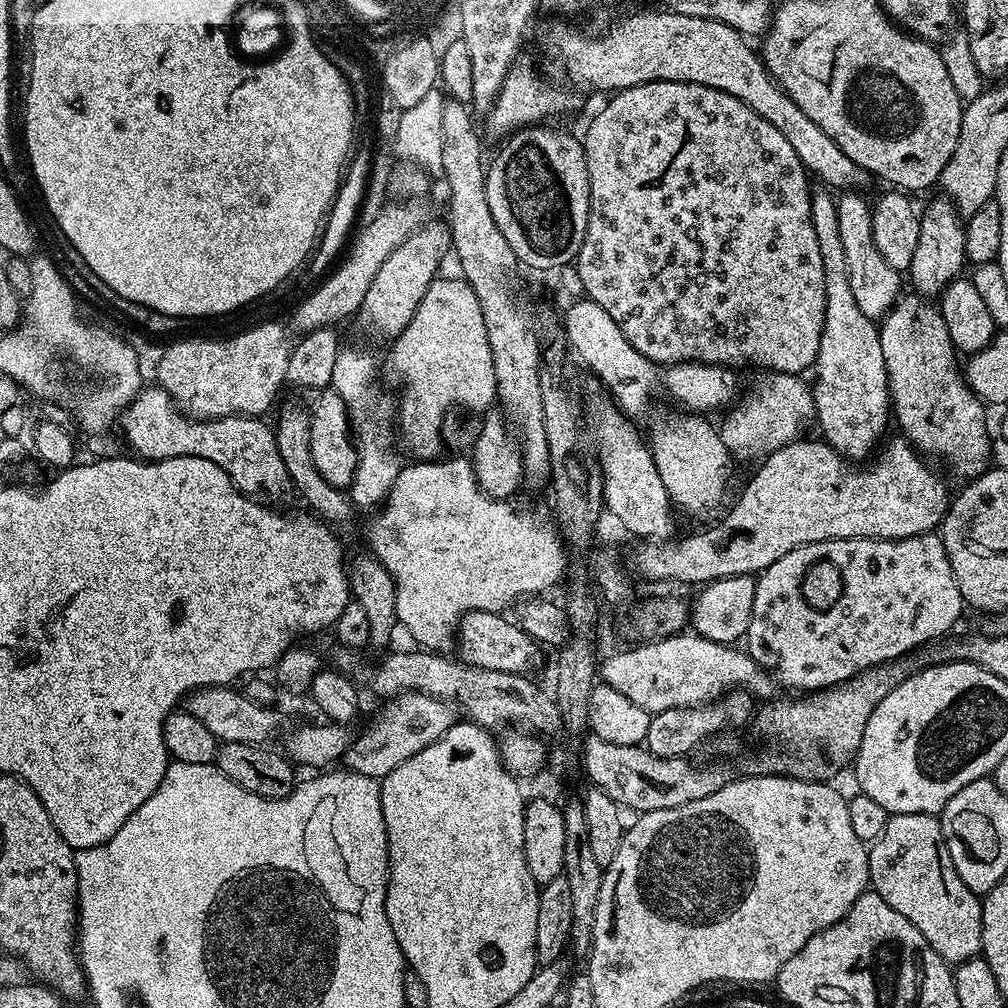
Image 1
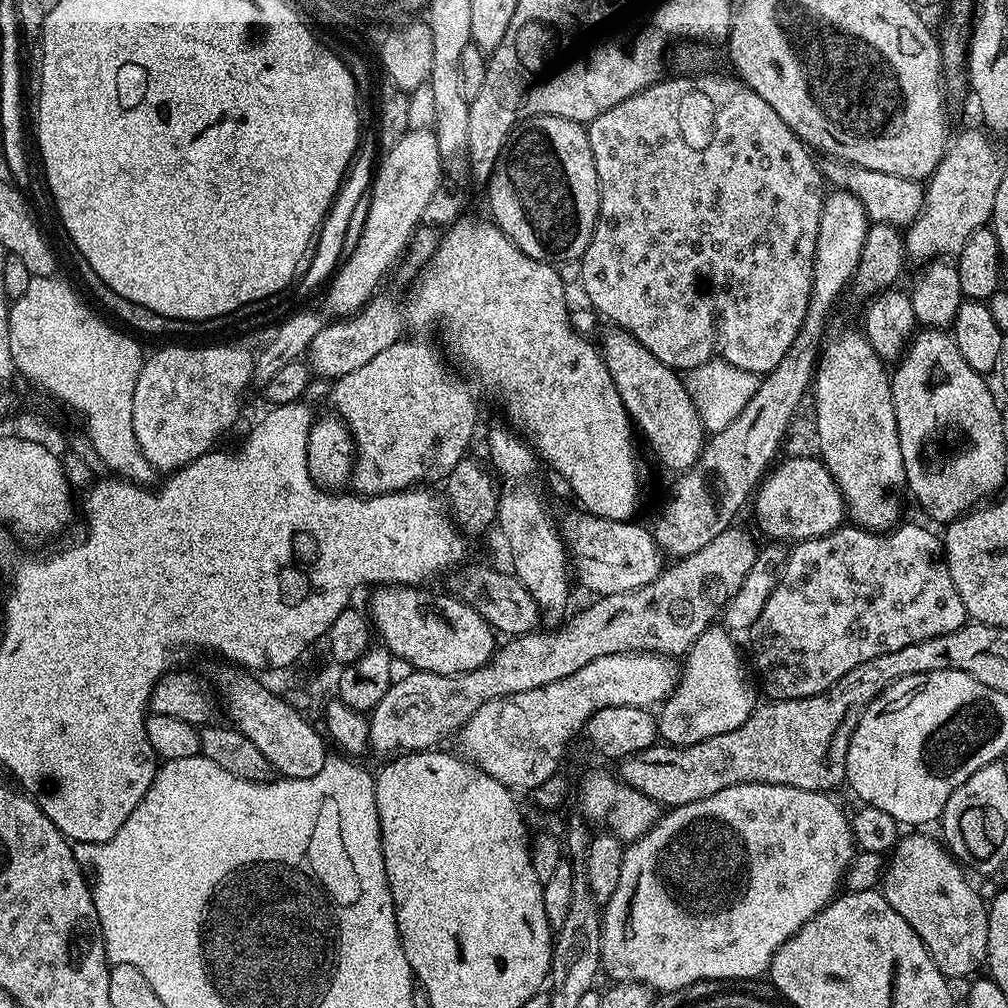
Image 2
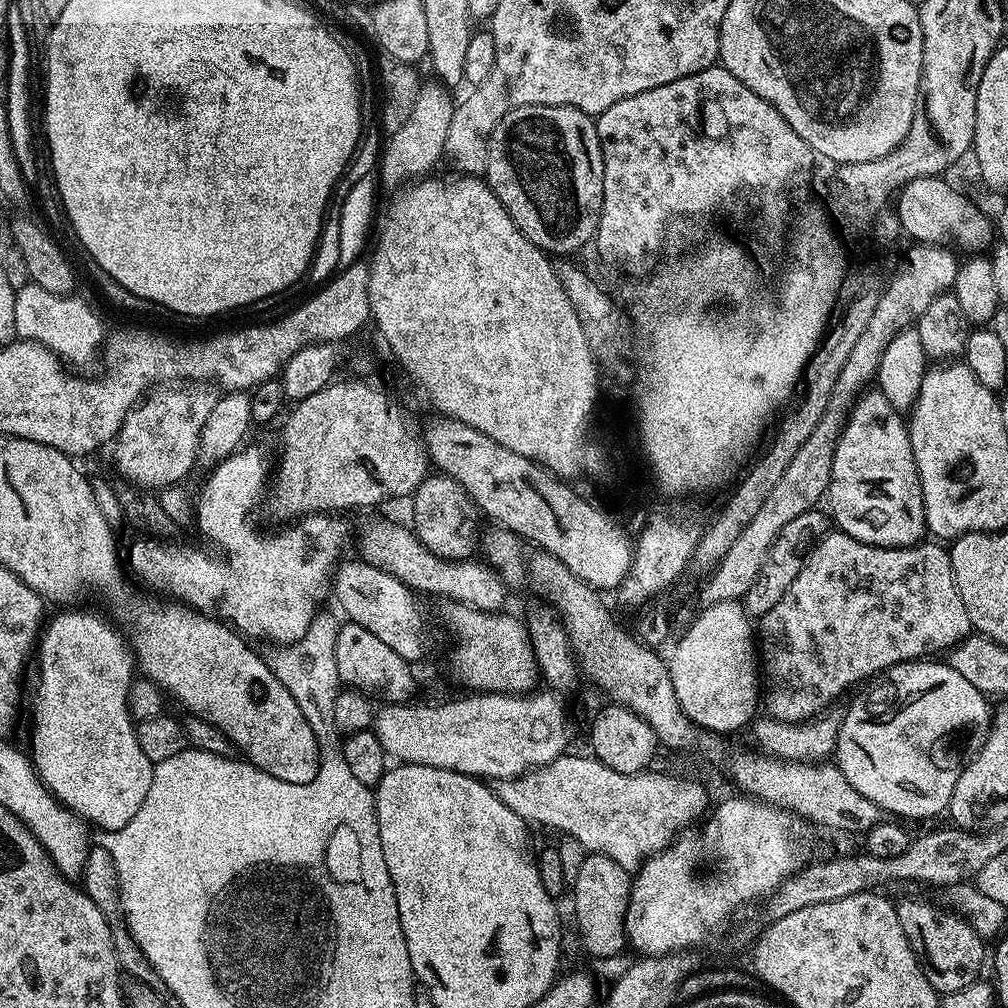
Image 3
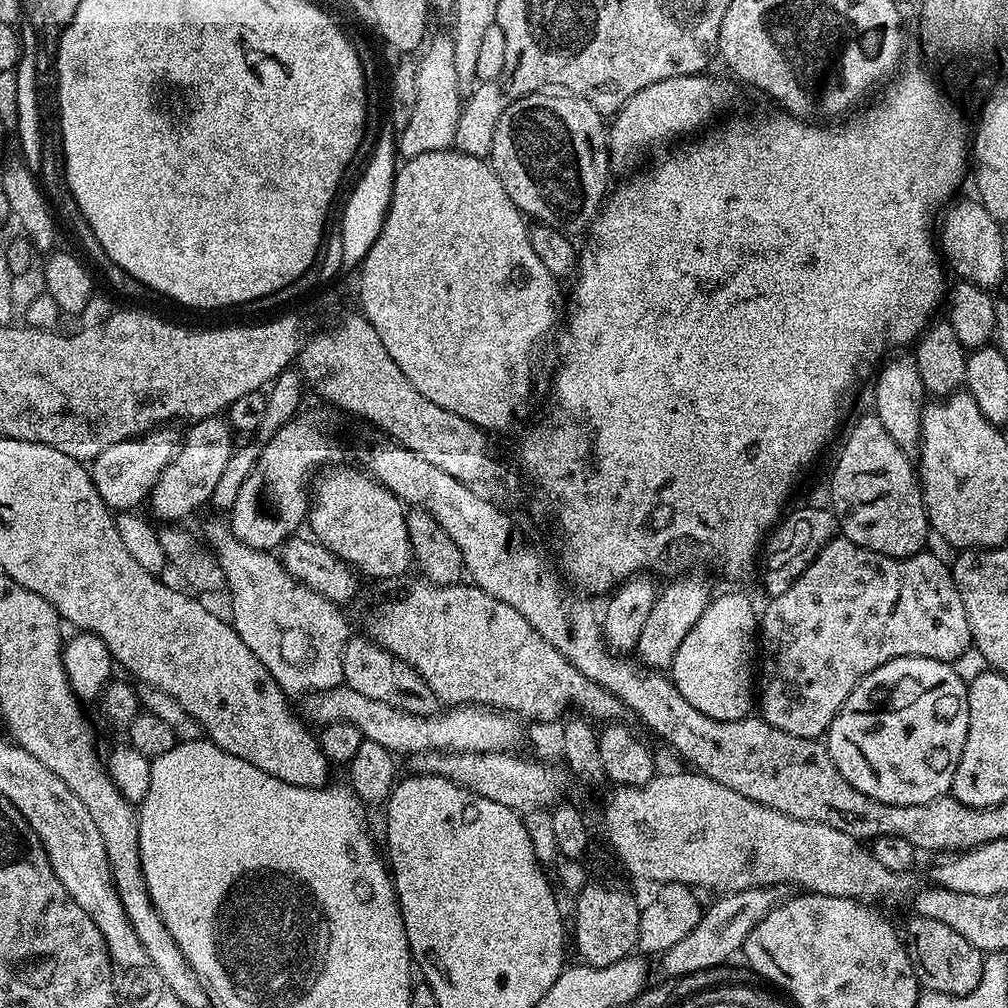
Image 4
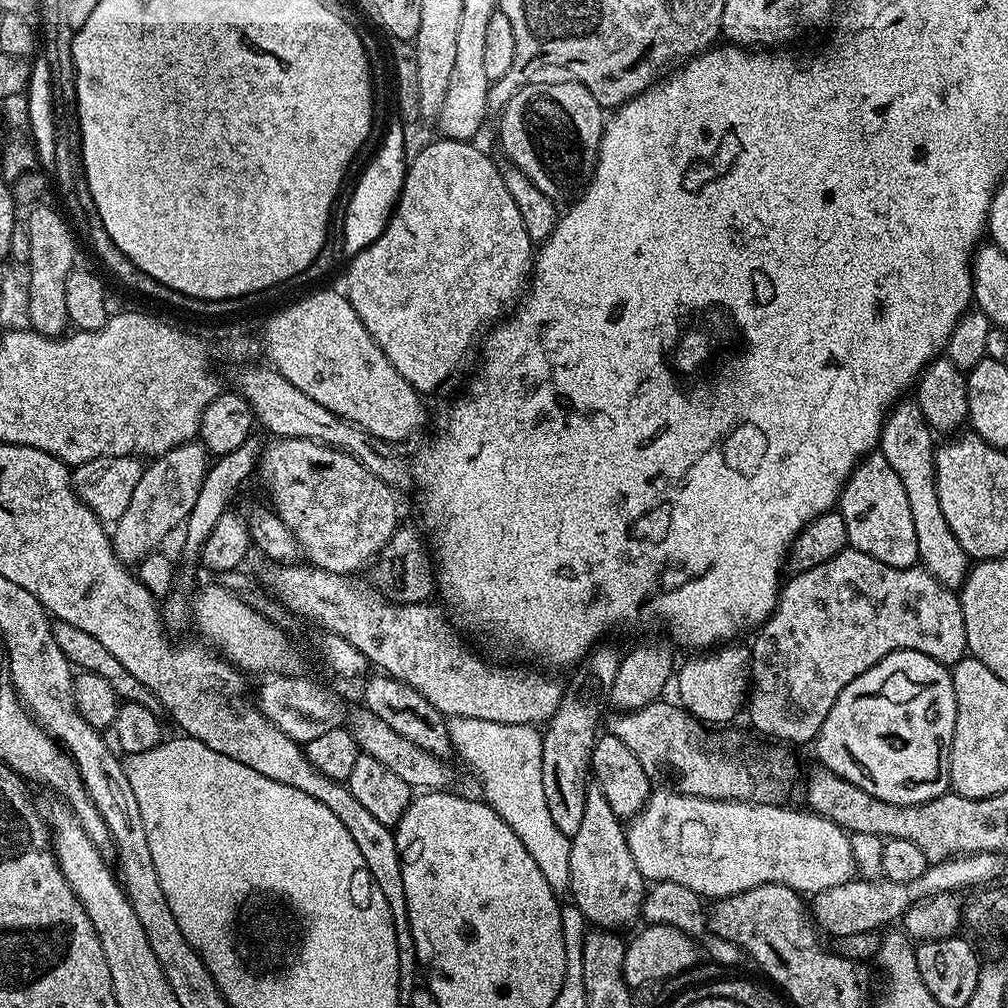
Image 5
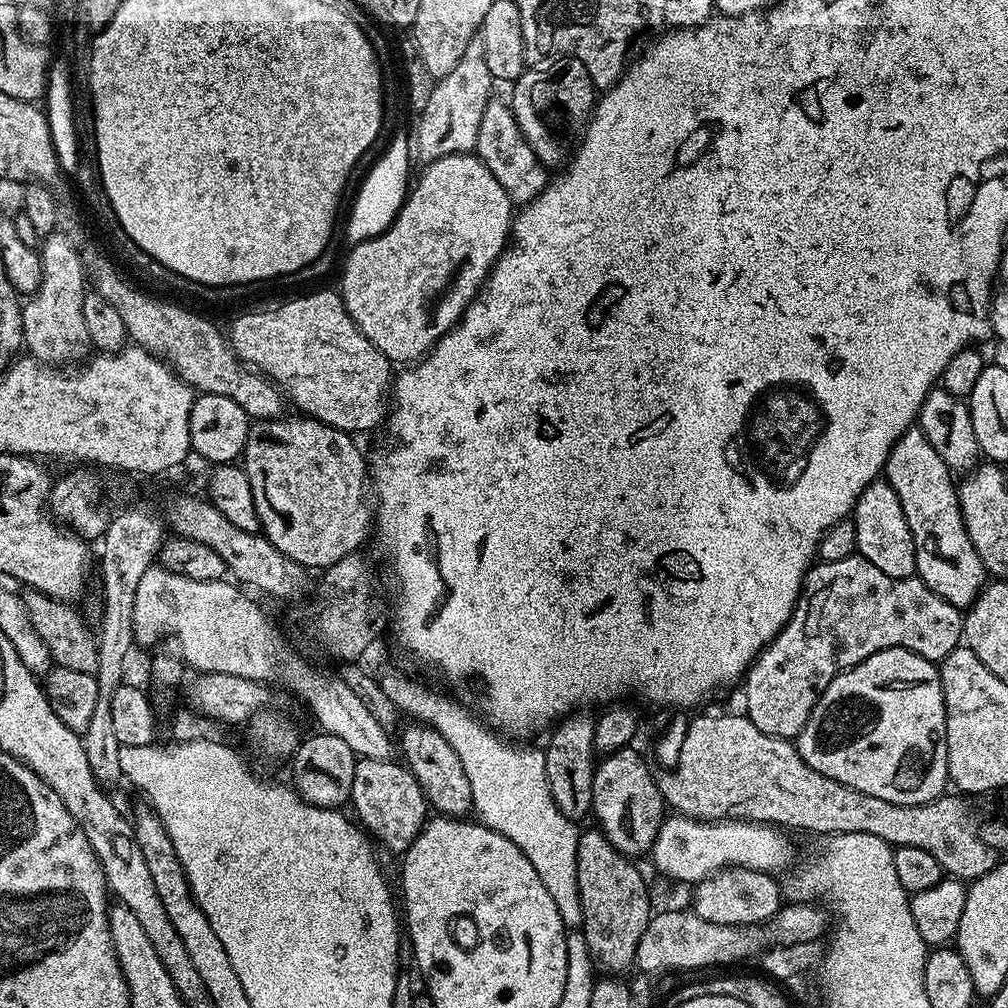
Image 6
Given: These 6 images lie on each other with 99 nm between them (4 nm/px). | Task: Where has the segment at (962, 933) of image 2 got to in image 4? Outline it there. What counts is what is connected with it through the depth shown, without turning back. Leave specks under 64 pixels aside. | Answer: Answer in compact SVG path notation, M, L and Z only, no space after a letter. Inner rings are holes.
M913 915L911 919L912 921L908 924L908 932L912 937L907 937L906 947L917 980L929 992L941 992L951 996L970 994L970 990L974 990L982 978L982 966L984 965L982 953L974 946L970 946L970 942L966 942L966 938L962 938L962 934L950 930L950 926L944 925L943 922L934 922L934 918L918 915Z

